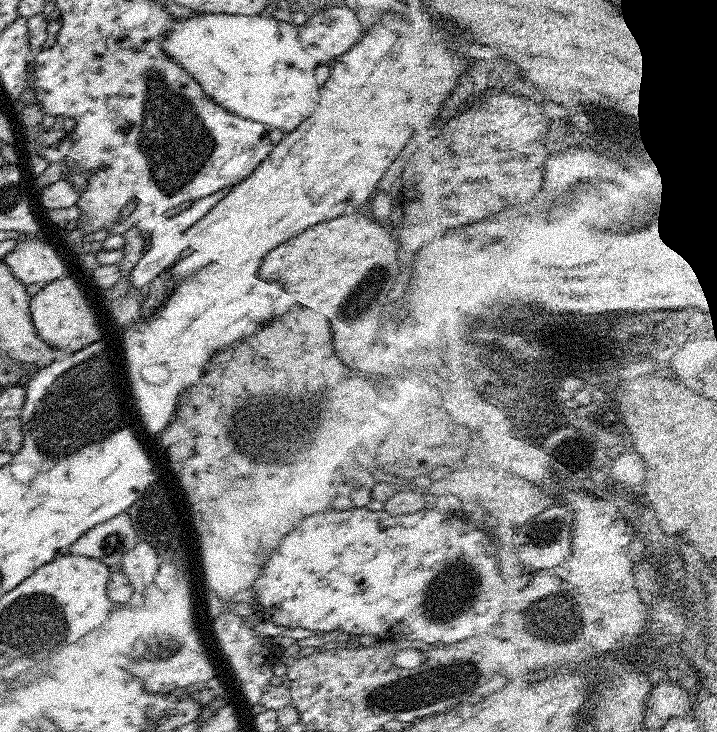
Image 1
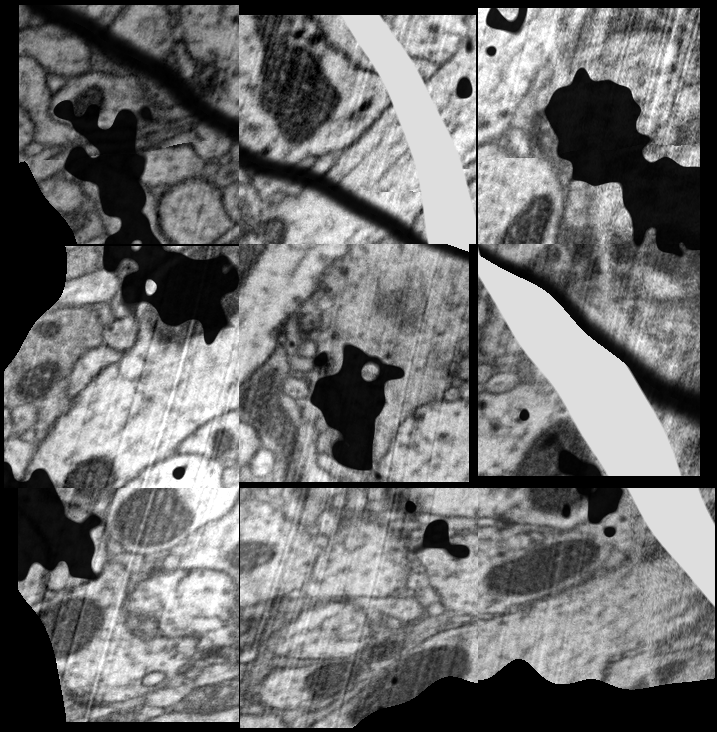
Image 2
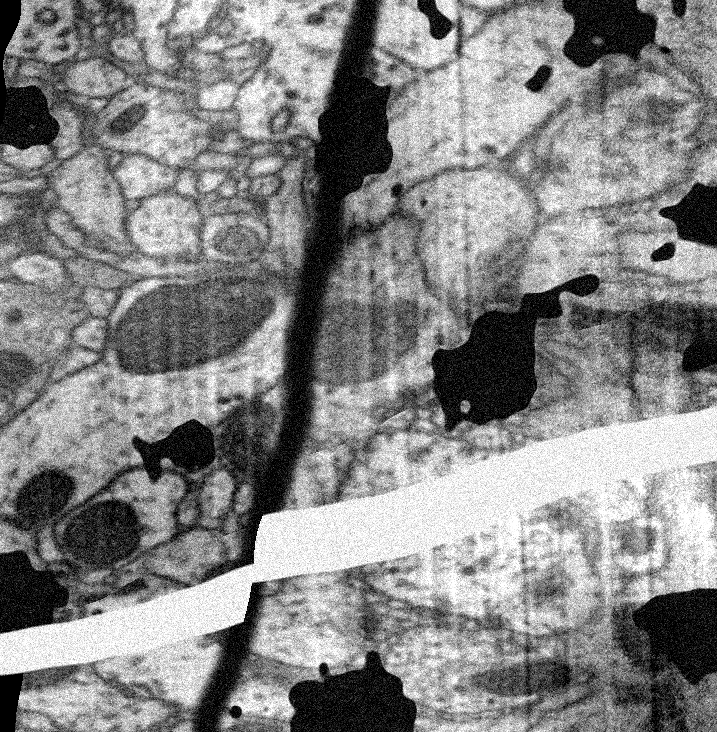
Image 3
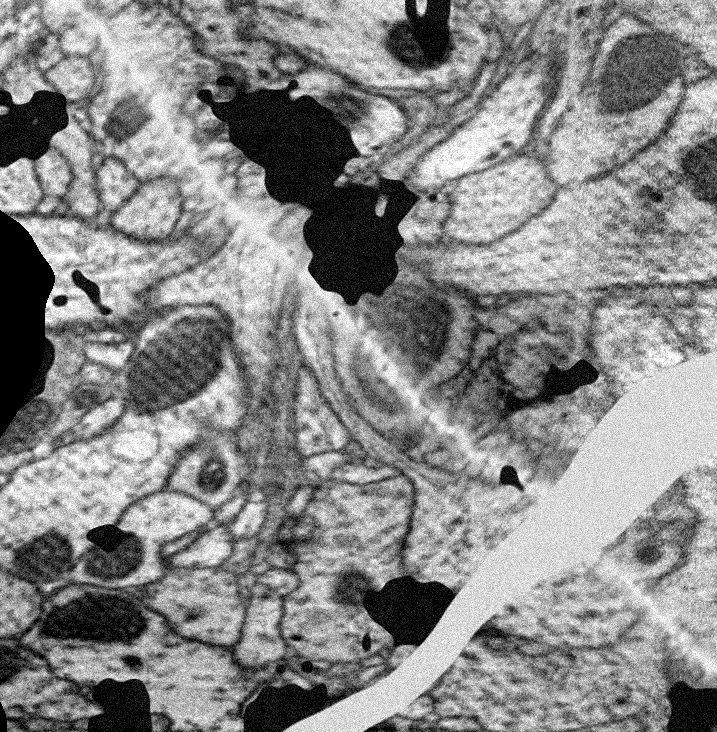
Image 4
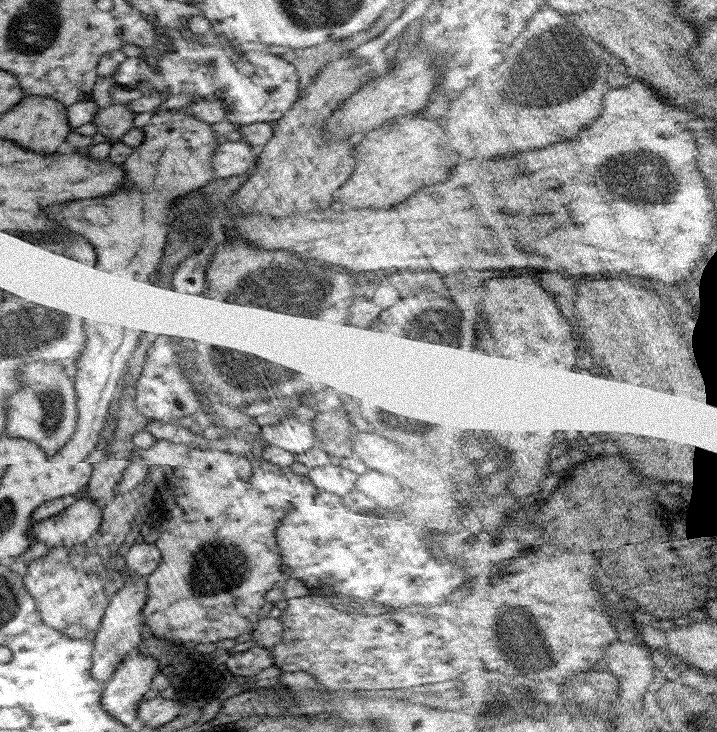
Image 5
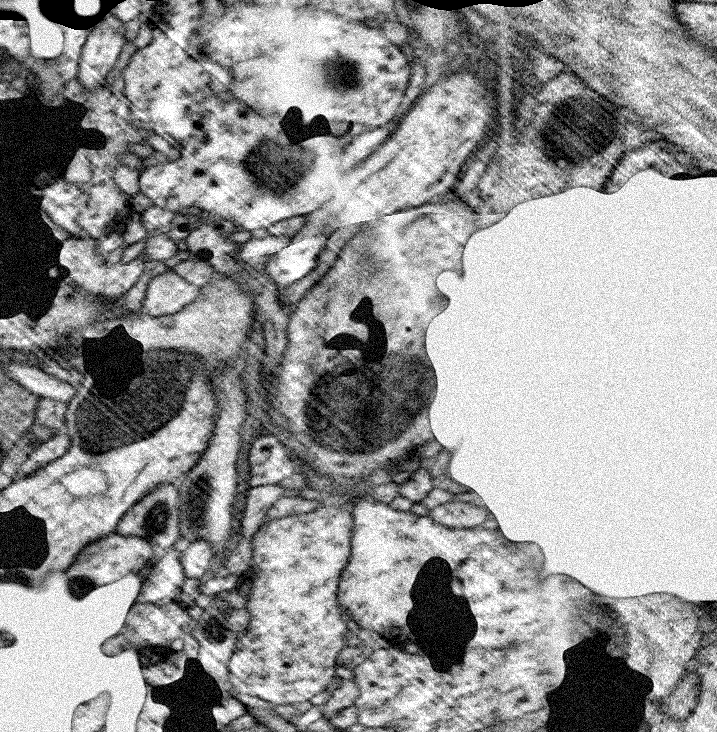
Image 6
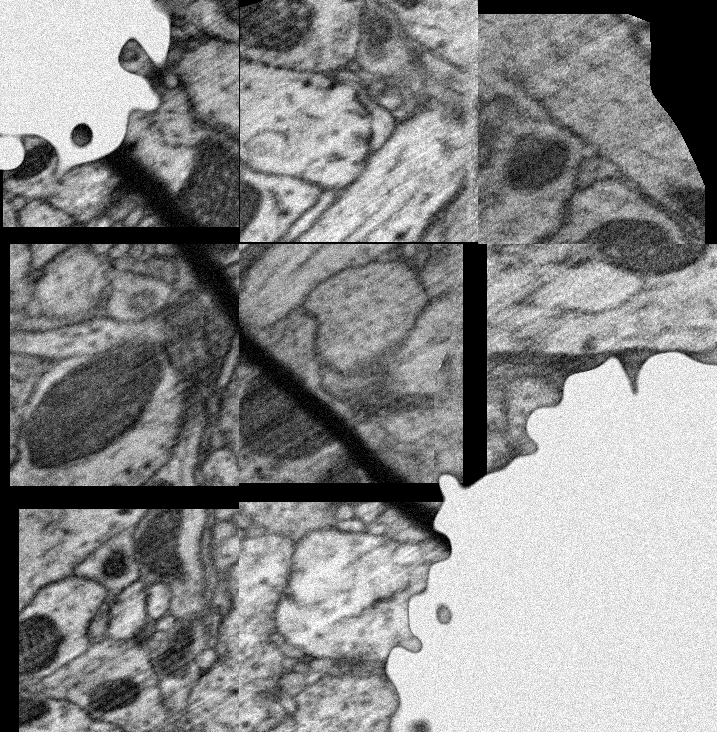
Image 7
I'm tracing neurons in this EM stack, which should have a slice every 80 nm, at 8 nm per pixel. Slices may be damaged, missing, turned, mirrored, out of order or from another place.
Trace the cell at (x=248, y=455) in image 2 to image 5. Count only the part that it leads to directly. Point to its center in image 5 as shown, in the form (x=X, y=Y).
(x=79, y=524)

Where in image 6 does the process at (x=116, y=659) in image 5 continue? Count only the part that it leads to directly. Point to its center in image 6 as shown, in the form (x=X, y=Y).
(x=217, y=641)

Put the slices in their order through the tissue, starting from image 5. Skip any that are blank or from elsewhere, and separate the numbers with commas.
5, 4, 6, 7, 3, 1, 2

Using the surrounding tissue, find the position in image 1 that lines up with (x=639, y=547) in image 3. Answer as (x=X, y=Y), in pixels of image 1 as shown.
(x=541, y=542)

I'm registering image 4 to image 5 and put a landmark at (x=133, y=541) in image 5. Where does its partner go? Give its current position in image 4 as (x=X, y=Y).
(x=264, y=568)

